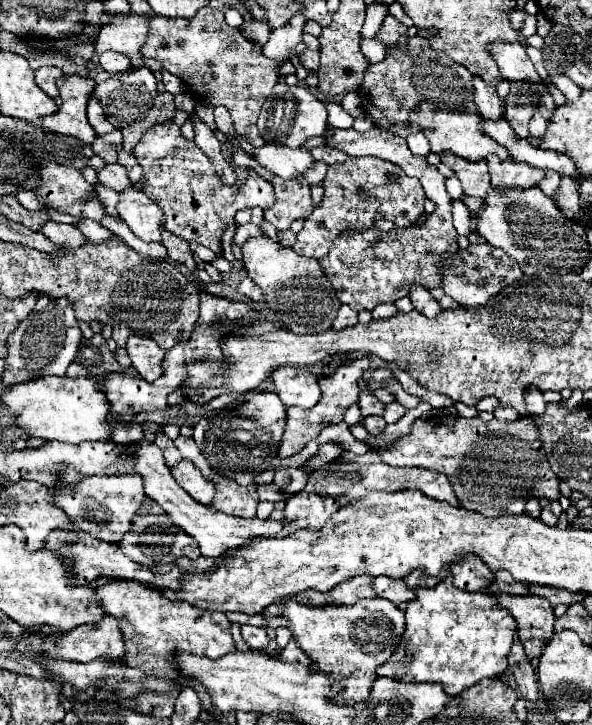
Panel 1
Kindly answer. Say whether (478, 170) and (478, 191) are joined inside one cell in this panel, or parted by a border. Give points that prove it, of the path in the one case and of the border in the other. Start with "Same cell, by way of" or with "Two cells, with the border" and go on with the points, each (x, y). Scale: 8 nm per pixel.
Same cell, by way of (473, 181)

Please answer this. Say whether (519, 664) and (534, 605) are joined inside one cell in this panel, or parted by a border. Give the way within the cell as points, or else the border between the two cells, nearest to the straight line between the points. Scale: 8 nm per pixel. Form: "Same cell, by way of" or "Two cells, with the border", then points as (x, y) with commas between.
Two cells, with the border (516, 633), (517, 637), (520, 639), (521, 645), (524, 647), (526, 656), (530, 659)

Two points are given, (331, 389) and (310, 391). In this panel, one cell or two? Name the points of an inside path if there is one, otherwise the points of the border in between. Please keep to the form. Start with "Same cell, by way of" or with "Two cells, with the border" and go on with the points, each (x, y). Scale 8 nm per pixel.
Two cells, with the border (287, 407), (300, 407), (308, 409), (312, 408), (312, 406), (315, 406), (320, 401), (321, 396), (319, 378)

